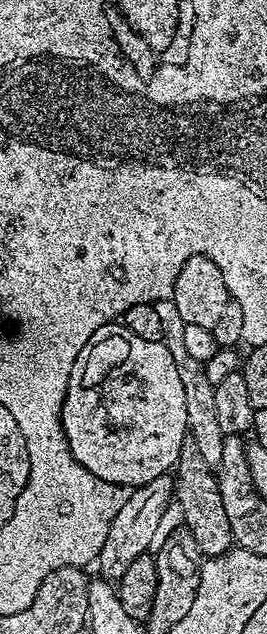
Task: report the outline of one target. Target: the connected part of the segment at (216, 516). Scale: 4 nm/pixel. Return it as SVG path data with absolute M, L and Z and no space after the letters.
M188 435L181 443L181 455L177 459L173 470L175 483L174 500L177 509L183 512L182 523L186 531L191 533L196 545L204 558L219 557L232 548L233 538L229 527L229 515L225 515L225 507L221 503L219 478L213 472L213 467L205 463L197 443Z

